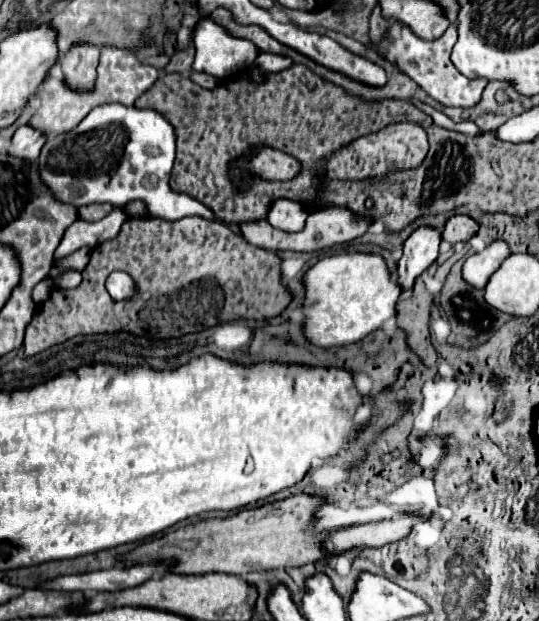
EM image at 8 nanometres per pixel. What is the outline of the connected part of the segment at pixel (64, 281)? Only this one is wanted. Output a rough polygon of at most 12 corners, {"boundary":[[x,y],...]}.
{"boundary":[[77,271],[59,277],[61,289],[76,288],[82,281]]}

